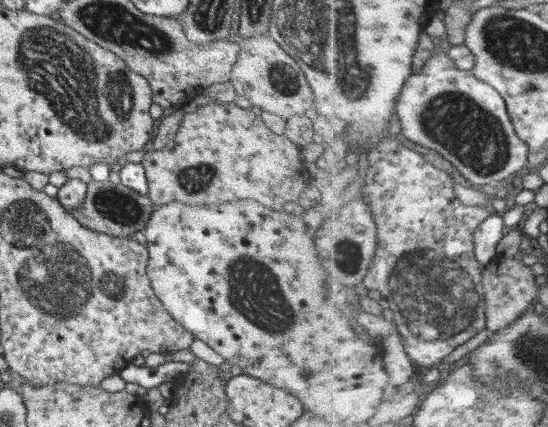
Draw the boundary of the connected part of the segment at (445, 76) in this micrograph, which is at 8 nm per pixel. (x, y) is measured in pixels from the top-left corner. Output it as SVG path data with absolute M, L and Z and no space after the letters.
M440 42L421 70L408 77L395 110L401 135L416 145L436 151L473 187L506 182L508 177L525 171L530 147L516 135L504 97L471 70L456 68L447 47Z

